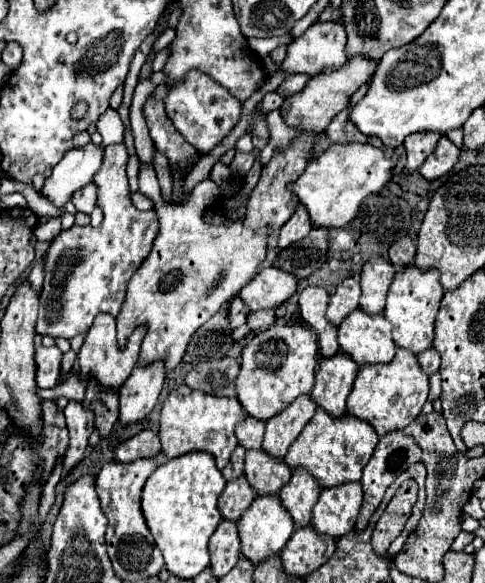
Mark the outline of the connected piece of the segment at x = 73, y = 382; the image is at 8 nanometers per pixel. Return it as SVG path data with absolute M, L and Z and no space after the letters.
M69 374L59 386L51 388L51 390L41 390L39 388L39 394L41 398L59 398L59 396L65 396L67 400L77 400L77 402L83 402L83 396L85 396L85 380L79 378L79 374Z

